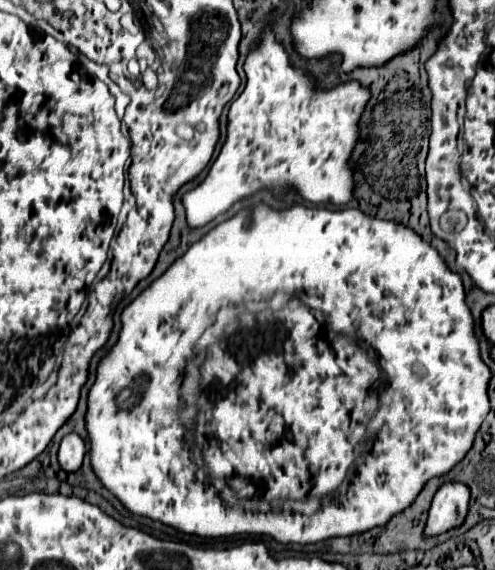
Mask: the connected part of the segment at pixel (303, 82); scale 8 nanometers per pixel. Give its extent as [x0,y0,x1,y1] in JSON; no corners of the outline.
[182,32,368,228]

